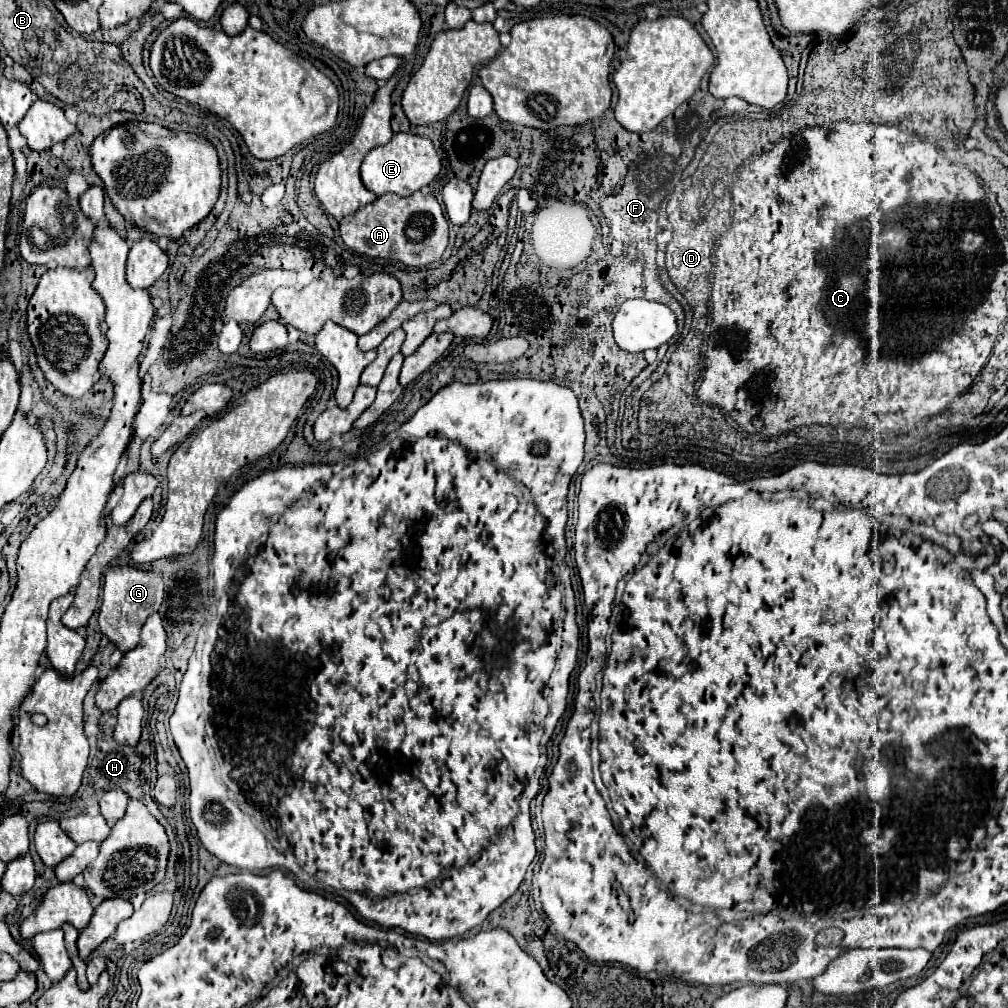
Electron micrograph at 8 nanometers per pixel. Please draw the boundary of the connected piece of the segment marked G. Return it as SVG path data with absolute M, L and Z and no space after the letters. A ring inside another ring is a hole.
M118 566L108 568L104 574L104 596L100 606L98 624L102 634L122 652L132 650L140 642L140 630L146 622L146 618L154 612L158 612L162 598L164 598L164 580L162 574L156 572L144 572L132 566Z

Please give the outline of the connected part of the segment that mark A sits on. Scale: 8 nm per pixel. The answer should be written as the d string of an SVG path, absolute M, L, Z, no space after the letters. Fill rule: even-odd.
M414 192L406 198L398 194L386 194L374 200L374 204L368 204L366 208L360 208L356 214L346 216L340 222L340 236L344 244L358 252L366 254L370 258L390 258L396 262L402 262L406 266L430 266L432 262L438 262L448 246L448 220L444 218L444 212L438 204L438 200L432 194Z

